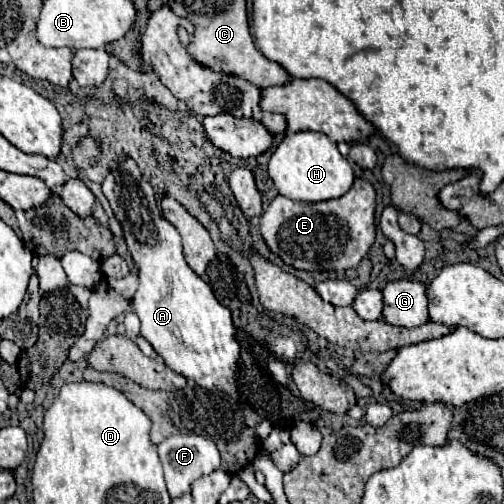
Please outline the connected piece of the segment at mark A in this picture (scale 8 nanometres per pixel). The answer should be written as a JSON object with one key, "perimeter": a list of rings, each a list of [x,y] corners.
{"perimeter":[[[125,157],[111,169],[109,181],[103,181],[103,195],[107,197],[117,221],[123,227],[123,237],[127,249],[139,271],[139,287],[133,297],[133,311],[141,319],[141,335],[153,345],[153,349],[163,357],[163,361],[183,377],[195,381],[203,389],[219,389],[227,395],[237,395],[235,369],[239,359],[239,343],[235,339],[235,325],[231,321],[231,311],[223,307],[213,295],[211,287],[187,265],[181,247],[179,231],[165,219],[151,183],[145,179],[143,169],[133,157]]]}

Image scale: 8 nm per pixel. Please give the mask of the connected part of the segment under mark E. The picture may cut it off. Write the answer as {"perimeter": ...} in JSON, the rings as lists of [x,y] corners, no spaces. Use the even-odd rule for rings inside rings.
{"perimeter":[[[355,179],[353,187],[339,199],[303,203],[291,201],[283,195],[277,195],[261,215],[261,235],[267,247],[279,255],[287,265],[303,271],[345,271],[355,269],[363,257],[367,257],[369,247],[375,241],[375,189],[365,179]]]}

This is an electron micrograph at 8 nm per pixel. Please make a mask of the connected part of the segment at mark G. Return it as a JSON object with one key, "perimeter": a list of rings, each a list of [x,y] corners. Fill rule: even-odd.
{"perimeter":[[[409,279],[387,283],[383,289],[381,321],[397,327],[417,327],[427,323],[425,285]]]}

